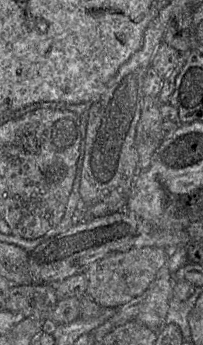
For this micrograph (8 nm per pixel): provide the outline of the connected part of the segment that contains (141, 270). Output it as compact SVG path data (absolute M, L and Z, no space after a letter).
M156 246L132 248L128 251L114 251L92 263L85 274L88 285L86 295L101 308L117 308L132 298L143 294L153 281L156 272L166 264L170 251Z

